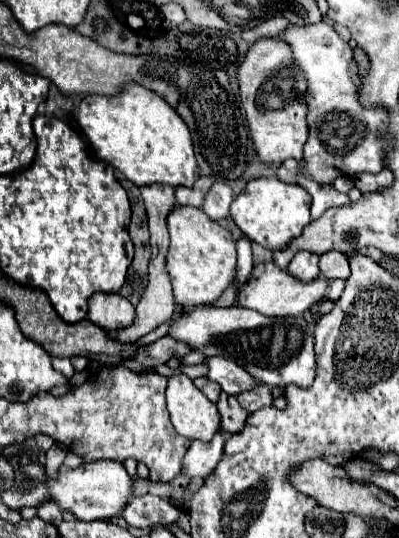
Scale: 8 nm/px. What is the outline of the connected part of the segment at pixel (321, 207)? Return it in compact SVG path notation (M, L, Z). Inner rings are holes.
M299 177L299 185L313 197L311 201L311 217L319 219L321 213L325 213L329 207L341 207L349 205L351 199L339 191L335 191L331 185L319 185L315 181L307 181L307 177Z

